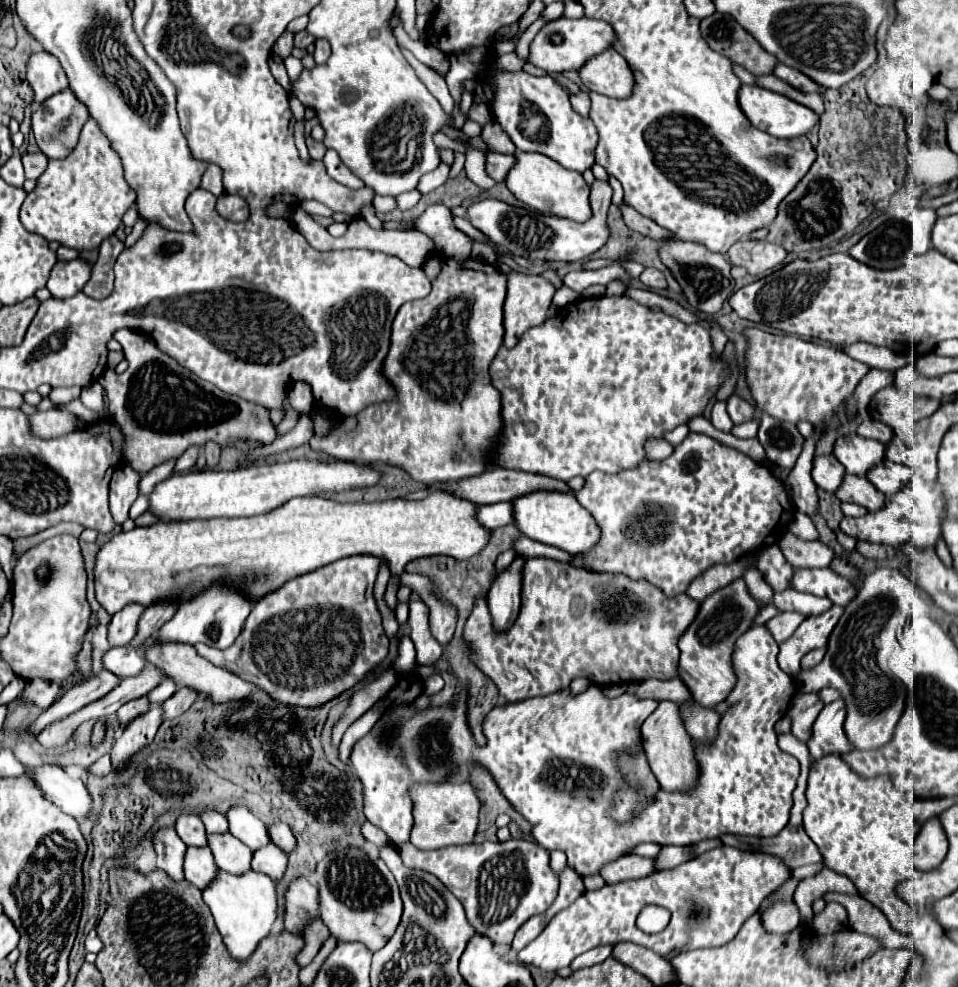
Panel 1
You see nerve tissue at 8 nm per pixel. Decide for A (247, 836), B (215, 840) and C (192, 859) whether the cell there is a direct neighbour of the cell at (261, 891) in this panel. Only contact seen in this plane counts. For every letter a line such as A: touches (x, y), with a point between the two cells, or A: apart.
A: apart
B: touches (233, 873)
C: touches (210, 881)

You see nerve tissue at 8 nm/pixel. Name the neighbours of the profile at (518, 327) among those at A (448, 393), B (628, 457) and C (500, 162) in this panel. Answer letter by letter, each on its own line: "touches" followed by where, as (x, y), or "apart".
A: touches (502, 310)
B: touches (523, 333)
C: apart

